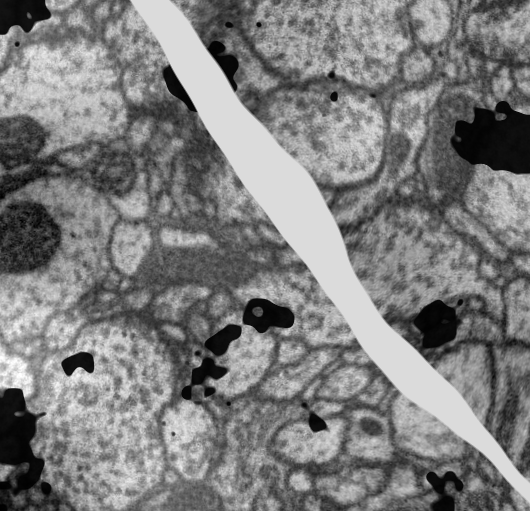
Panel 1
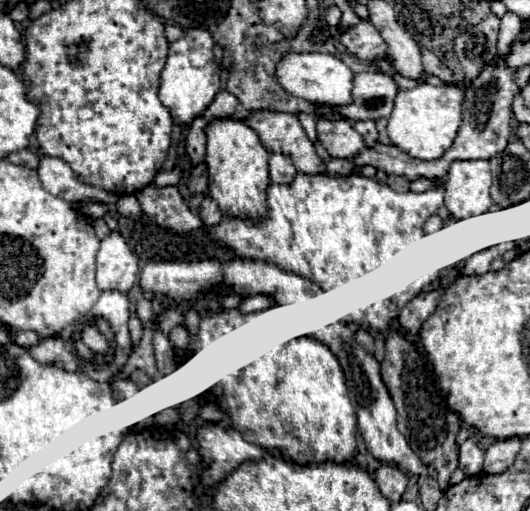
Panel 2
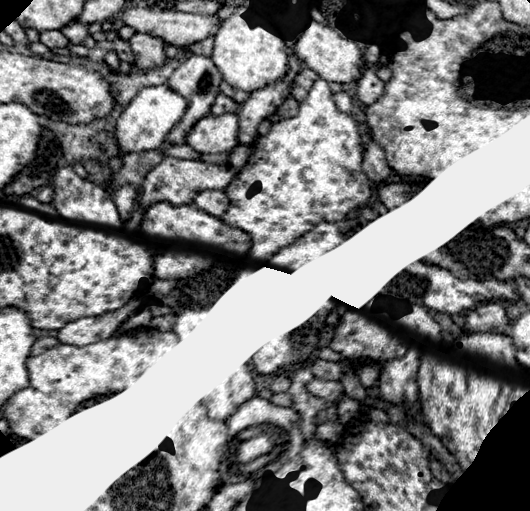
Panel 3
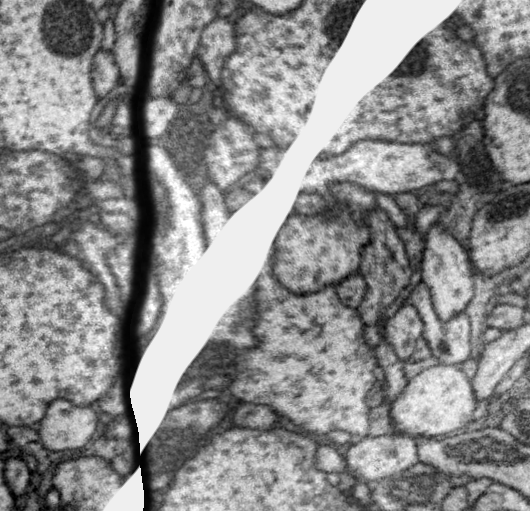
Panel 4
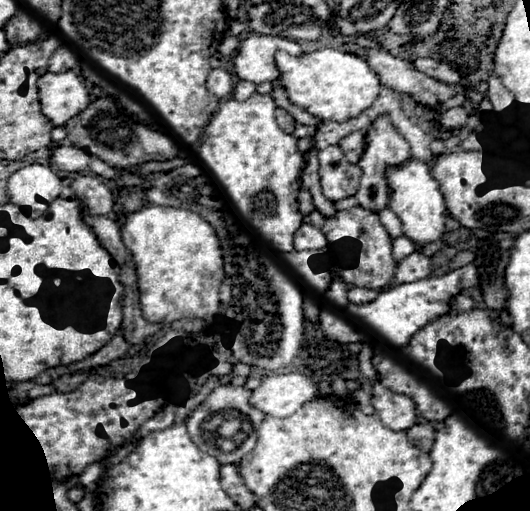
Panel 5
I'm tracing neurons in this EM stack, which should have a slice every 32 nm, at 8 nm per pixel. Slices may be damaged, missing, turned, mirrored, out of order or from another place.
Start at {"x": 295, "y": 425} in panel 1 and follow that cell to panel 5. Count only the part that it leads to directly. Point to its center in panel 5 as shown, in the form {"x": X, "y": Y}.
{"x": 418, "y": 200}

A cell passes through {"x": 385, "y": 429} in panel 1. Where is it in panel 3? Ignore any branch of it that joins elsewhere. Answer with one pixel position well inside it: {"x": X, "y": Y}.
{"x": 198, "y": 80}

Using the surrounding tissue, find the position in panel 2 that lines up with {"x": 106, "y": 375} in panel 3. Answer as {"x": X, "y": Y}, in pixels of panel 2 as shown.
{"x": 38, "y": 230}

